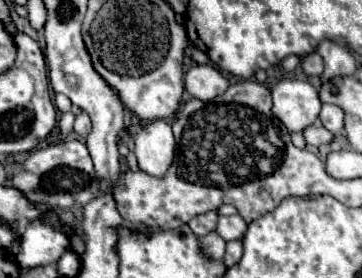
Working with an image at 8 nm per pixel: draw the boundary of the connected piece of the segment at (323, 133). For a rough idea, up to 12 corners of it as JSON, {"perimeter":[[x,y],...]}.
{"perimeter":[[309,126],[303,130],[307,144],[331,144],[335,134],[327,128]]}

